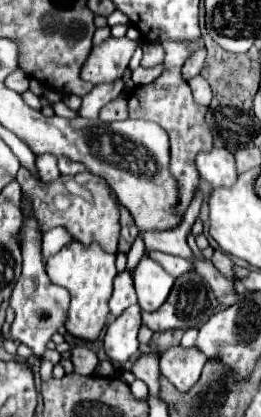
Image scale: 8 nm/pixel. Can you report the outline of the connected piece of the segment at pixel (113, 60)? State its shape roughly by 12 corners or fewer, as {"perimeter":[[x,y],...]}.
{"perimeter":[[108,38],[82,66],[90,84],[118,82],[136,50],[128,38]]}

